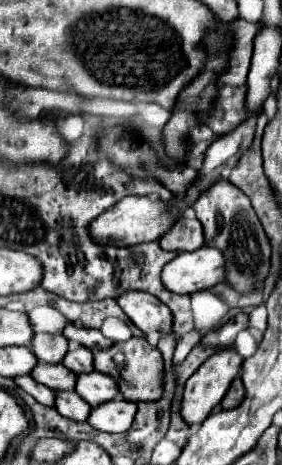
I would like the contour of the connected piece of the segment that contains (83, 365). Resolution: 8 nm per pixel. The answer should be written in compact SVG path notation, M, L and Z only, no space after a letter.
M77 348L77 350L71 350L67 352L67 356L63 358L63 366L67 366L71 372L75 374L87 374L87 372L93 372L93 352L87 350L87 348Z

